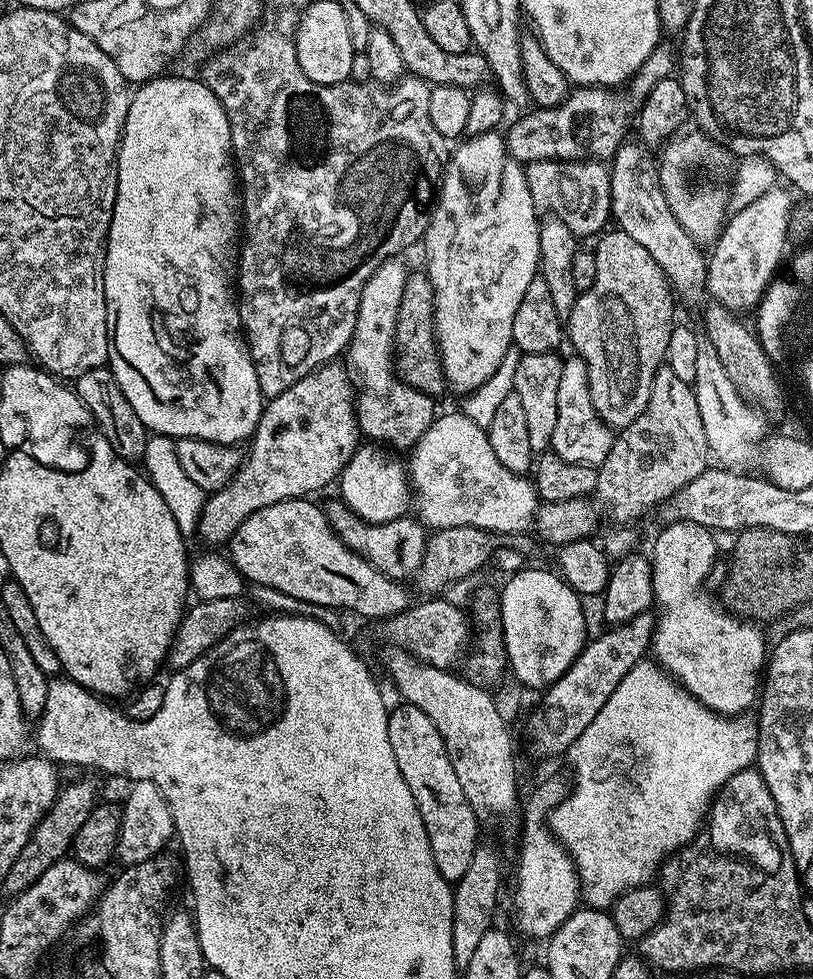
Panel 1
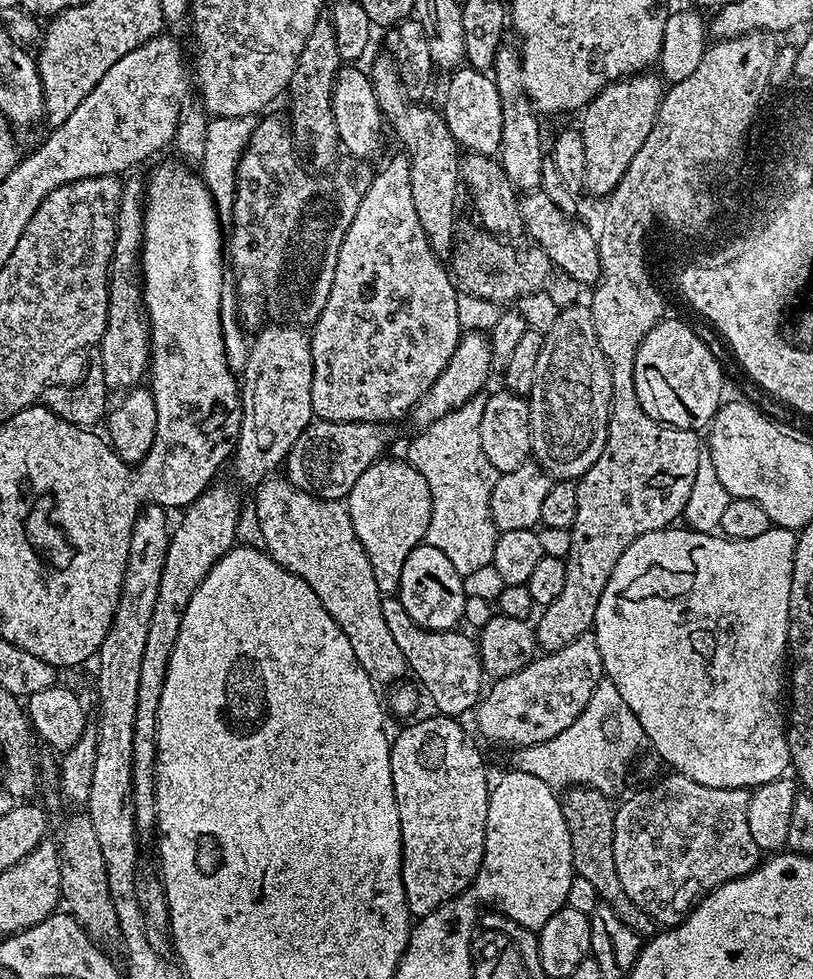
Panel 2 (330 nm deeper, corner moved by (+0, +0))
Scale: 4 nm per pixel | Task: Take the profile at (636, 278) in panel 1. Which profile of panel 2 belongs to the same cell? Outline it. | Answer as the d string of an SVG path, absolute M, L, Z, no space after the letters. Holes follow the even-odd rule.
M587 303L561 307L554 322L543 333L538 367L534 369L534 386L530 393L532 423L531 459L543 472L557 480L576 480L584 475L602 454L608 437L608 407L610 406L610 370L594 334L592 309Z

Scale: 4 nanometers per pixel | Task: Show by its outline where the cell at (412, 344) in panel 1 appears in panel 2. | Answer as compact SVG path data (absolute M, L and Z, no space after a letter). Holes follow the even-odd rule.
M383 55L373 62L372 68L370 67L372 85L374 86L374 98L378 98L380 114L386 121L387 127L389 124L396 131L397 138L404 143L405 149L403 148L403 151L408 157L408 165L410 166L410 194L414 197L414 211L418 214L418 222L422 222L422 230L426 234L430 250L439 260L444 262L451 257L454 247L452 215L456 212L456 188L459 189L461 187L458 145L456 139L450 134L443 115L437 109L435 112L434 109L427 108L424 104L415 104L408 97L406 92L408 90L400 79L400 73L391 55Z

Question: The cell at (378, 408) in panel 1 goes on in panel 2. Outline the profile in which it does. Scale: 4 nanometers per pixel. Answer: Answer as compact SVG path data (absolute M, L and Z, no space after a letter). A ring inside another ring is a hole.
M399 154L393 160L384 164L381 172L377 171L372 177L370 186L358 206L358 214L354 214L354 222L350 222L350 230L342 238L342 246L338 250L338 262L334 270L334 278L330 286L330 298L310 328L310 343L312 346L312 385L310 386L310 402L315 419L330 422L368 422L370 424L388 424L392 420L400 420L409 415L420 399L434 386L438 374L446 370L446 362L450 362L450 354L458 346L462 329L458 322L458 304L456 297L458 289L439 258L430 250L426 234L422 230L422 222L418 222L418 214L414 211L414 197L410 194L410 166L408 157Z

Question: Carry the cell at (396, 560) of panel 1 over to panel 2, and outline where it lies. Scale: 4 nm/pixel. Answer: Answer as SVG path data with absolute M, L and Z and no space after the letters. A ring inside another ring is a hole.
M427 542L419 544L402 562L402 578L398 599L414 618L419 628L434 630L435 632L451 632L457 627L459 620L466 616L466 597L463 590L464 577L454 570L454 565L442 550L434 550Z

